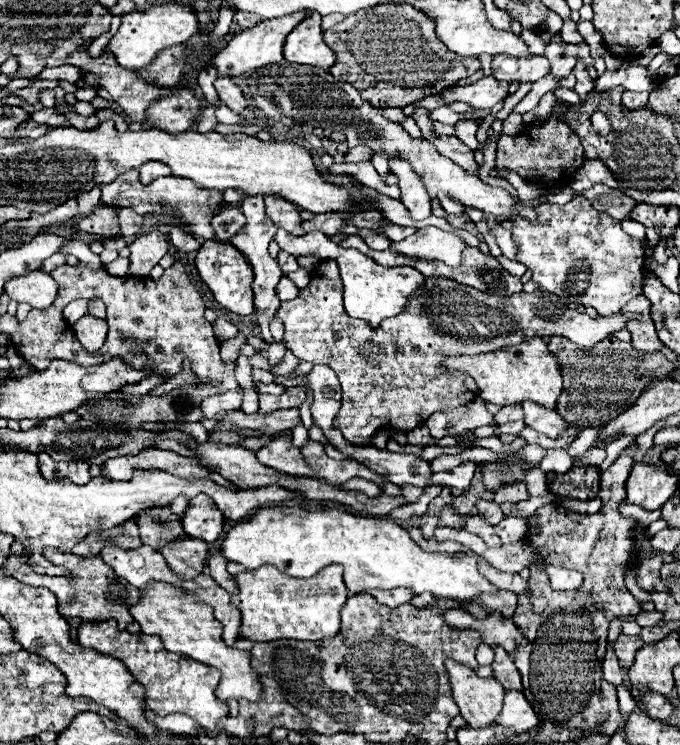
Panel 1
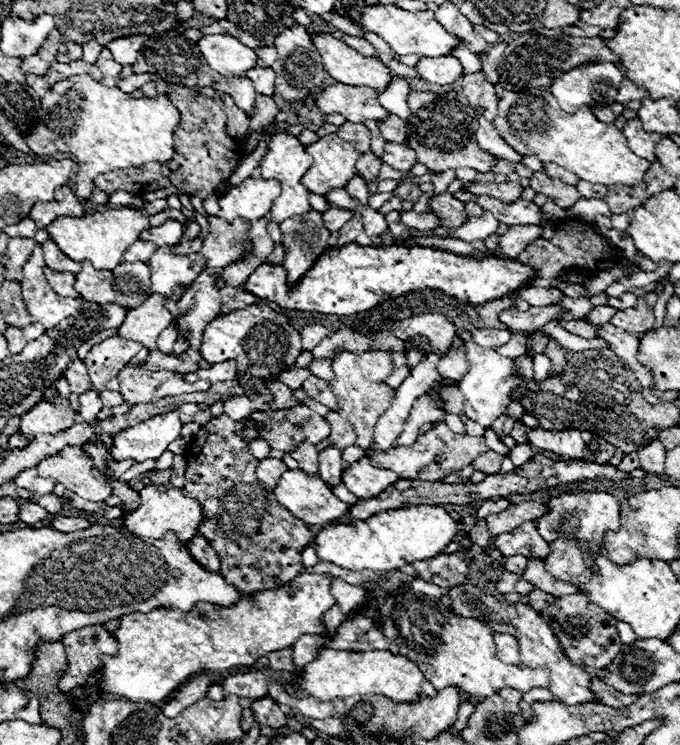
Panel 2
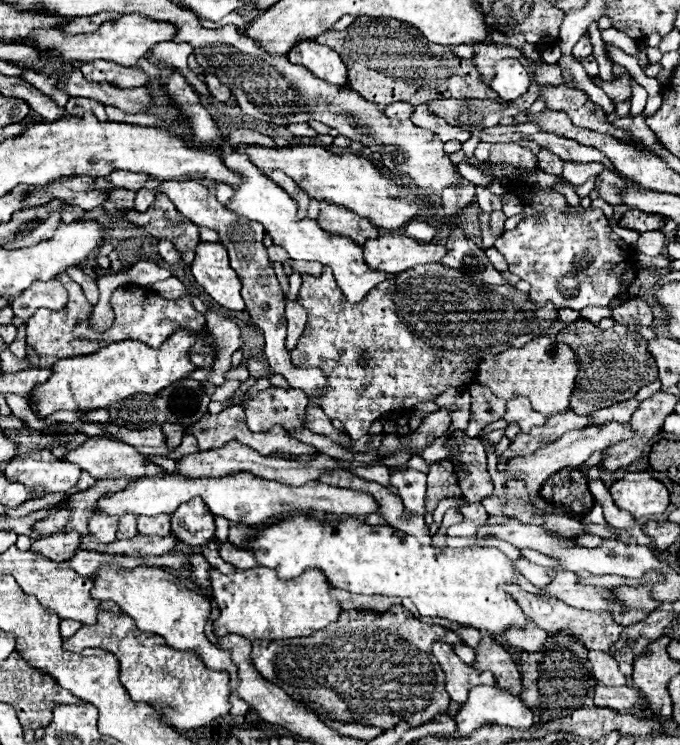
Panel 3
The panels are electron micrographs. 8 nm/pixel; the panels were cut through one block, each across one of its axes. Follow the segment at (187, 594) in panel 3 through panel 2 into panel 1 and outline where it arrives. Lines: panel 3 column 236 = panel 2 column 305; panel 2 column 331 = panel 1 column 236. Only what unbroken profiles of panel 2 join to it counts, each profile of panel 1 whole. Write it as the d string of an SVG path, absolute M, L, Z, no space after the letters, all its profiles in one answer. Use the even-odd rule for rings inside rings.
M150 582L146 584L146 588L142 588L140 602L130 606L128 610L140 624L144 634L160 636L168 652L184 654L196 662L218 668L222 672L222 680L216 690L216 696L220 700L260 700L260 684L250 670L250 654L230 648L222 642L222 624L214 618L214 610L210 604L196 600L196 596L192 594L182 594L182 590L176 590L176 586L172 584Z

